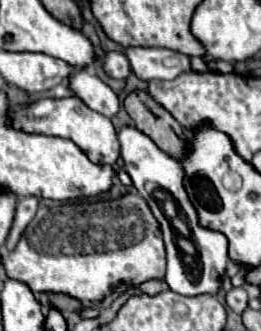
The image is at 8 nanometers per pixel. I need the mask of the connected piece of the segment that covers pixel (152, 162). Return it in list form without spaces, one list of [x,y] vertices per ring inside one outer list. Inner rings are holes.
[[[124,125],[118,131],[118,141],[122,145],[122,161],[124,169],[132,177],[134,187],[138,193],[148,201],[152,213],[156,215],[160,229],[164,233],[164,245],[168,253],[168,269],[166,269],[166,283],[172,291],[180,295],[200,295],[216,291],[222,285],[222,275],[228,265],[228,239],[218,231],[208,231],[200,227],[196,219],[196,211],[192,211],[192,203],[188,203],[188,195],[184,191],[184,171],[180,163],[164,153],[148,135],[144,135],[134,125]],[[154,183],[150,191],[146,185]]]

